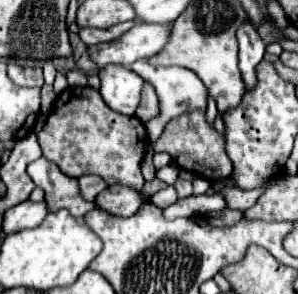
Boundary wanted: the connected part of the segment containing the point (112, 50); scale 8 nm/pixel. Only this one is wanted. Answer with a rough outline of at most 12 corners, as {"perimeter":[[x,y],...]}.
{"perimeter":[[137,21],[123,37],[91,45],[99,67],[129,67],[169,43],[171,23]]}

